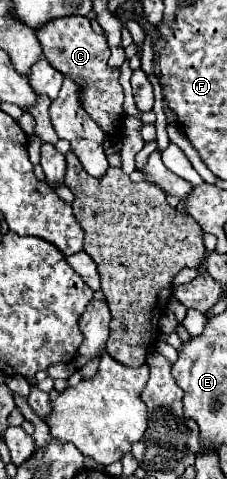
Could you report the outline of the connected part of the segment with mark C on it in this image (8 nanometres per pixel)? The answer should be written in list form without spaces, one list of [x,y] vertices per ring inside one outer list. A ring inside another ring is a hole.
[[[66,16],[56,18],[54,22],[46,22],[42,30],[36,30],[36,36],[42,44],[44,58],[52,68],[56,68],[60,74],[72,78],[72,82],[82,86],[80,98],[82,108],[94,118],[94,122],[106,132],[106,134],[118,134],[122,128],[122,102],[124,102],[124,90],[118,82],[120,70],[108,68],[108,40],[102,34],[96,34],[90,26],[90,22],[84,16]]]

